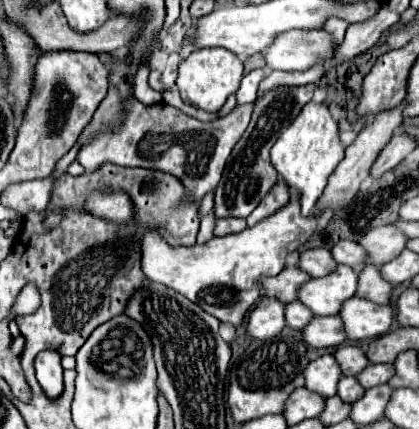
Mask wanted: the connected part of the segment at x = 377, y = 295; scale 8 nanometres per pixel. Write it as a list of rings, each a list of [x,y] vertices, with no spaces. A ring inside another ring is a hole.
[[[366,265],[366,269],[360,271],[356,297],[370,299],[370,301],[374,301],[378,305],[388,305],[390,297],[392,297],[392,291],[394,291],[394,285],[390,285],[382,277],[378,265]]]

